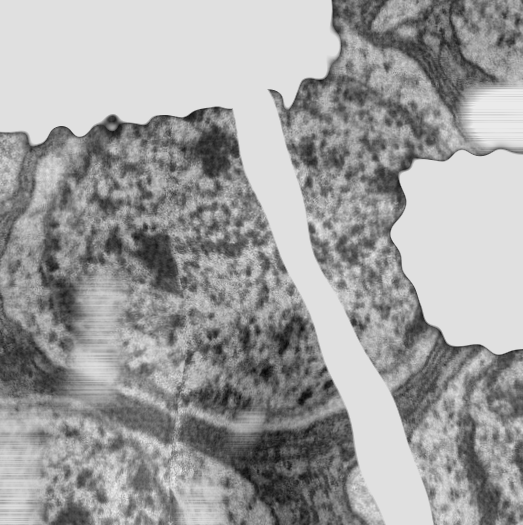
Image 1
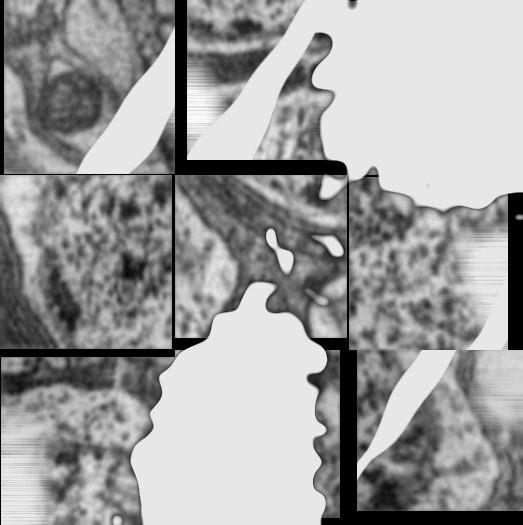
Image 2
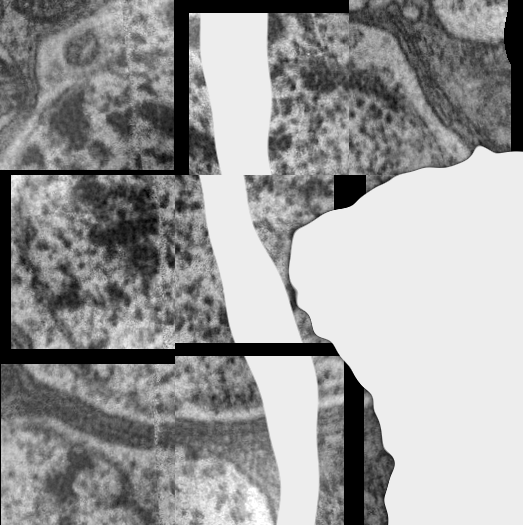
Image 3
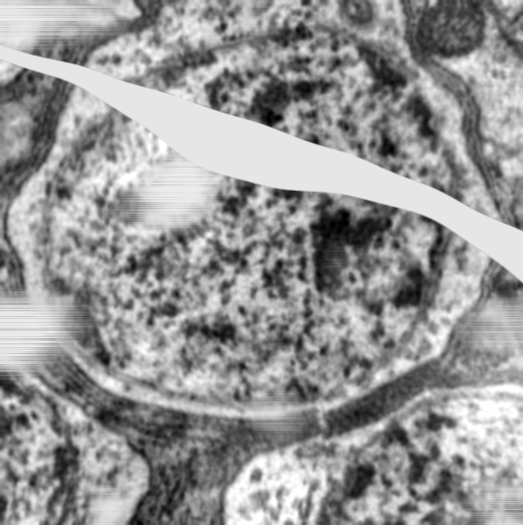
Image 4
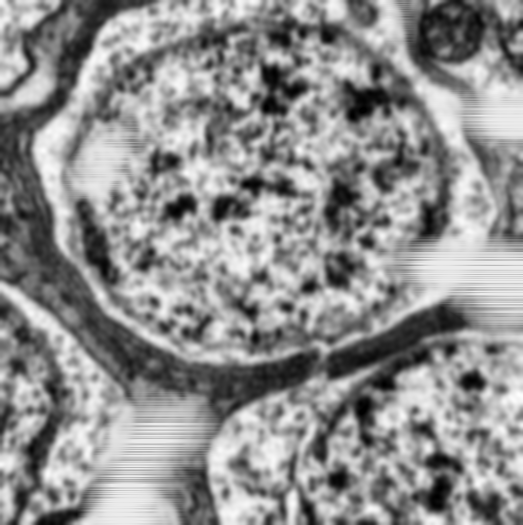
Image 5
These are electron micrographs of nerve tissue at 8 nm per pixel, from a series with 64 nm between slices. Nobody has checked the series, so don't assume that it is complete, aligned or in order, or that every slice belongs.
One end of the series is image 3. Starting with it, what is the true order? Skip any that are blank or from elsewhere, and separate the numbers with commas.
3, 4, 1, 5, 2

